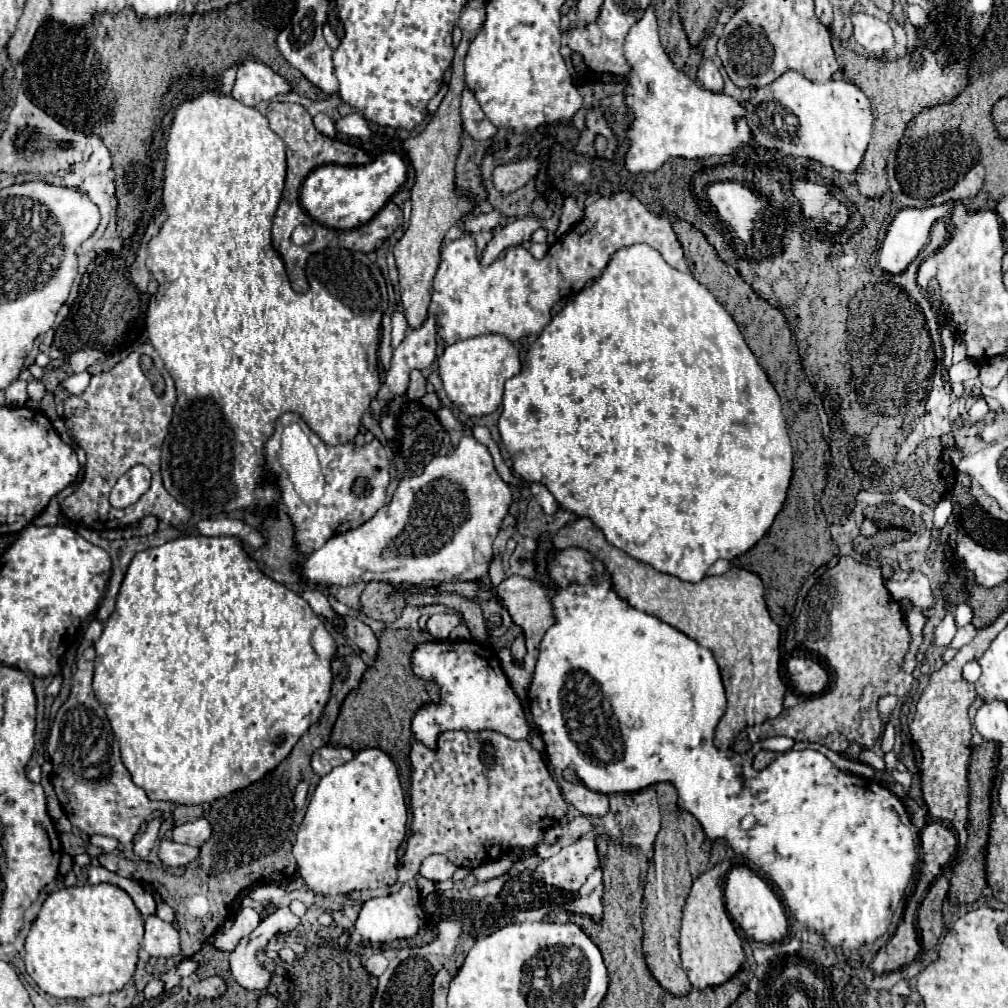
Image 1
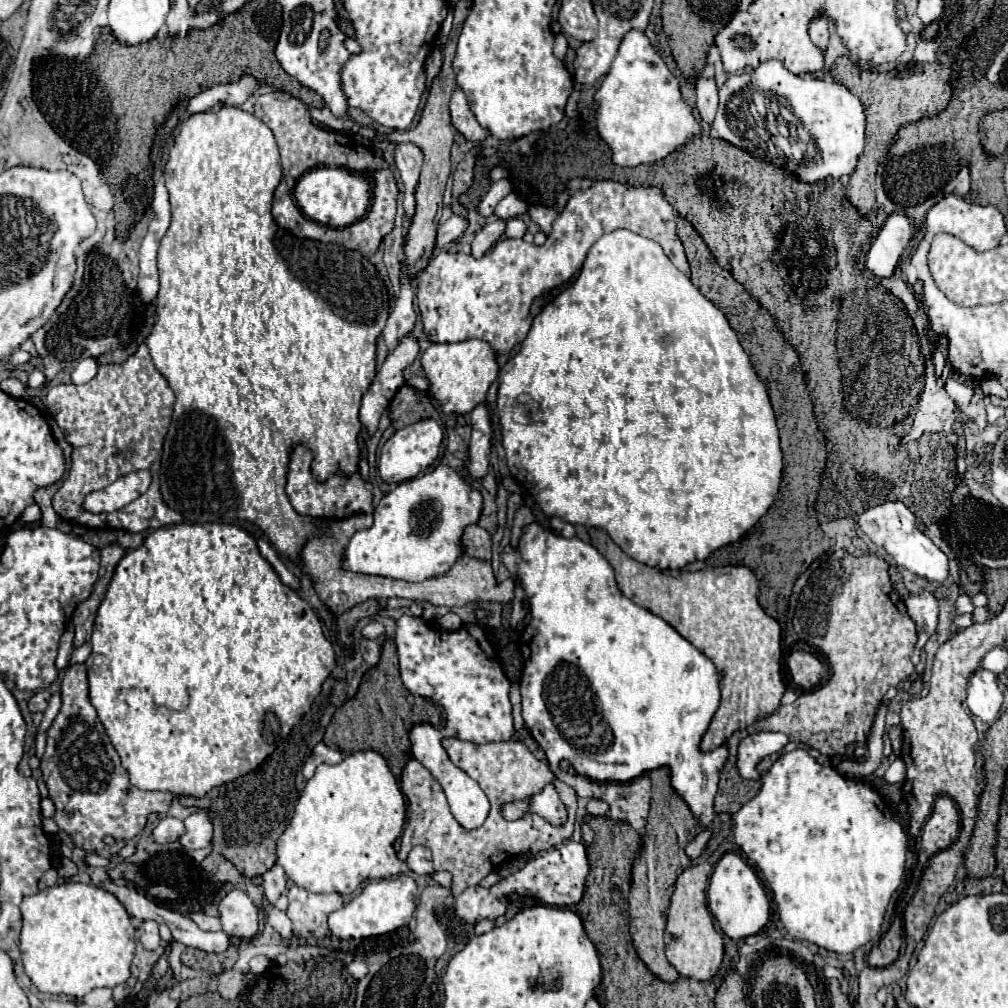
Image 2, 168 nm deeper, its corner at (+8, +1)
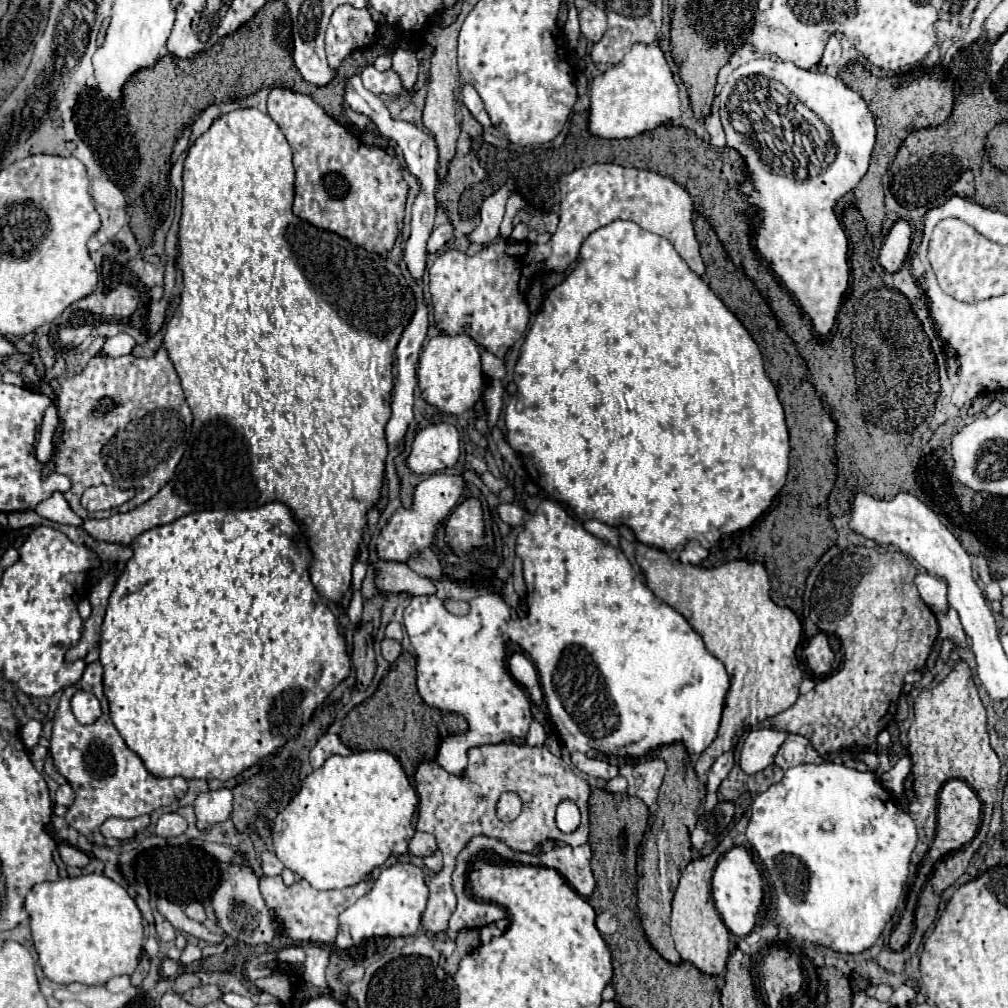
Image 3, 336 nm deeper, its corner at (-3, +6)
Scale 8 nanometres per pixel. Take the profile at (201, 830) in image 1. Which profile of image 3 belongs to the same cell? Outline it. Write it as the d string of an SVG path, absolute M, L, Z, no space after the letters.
M177 812L173 814L163 814L155 826L157 836L163 838L171 838L171 836L181 836L187 830L187 822L183 816L179 816Z

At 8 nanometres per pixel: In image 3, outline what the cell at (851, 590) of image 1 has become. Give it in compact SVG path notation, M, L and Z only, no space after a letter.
M849 546L839 556L829 560L817 576L811 592L811 620L821 632L833 634L841 640L845 662L835 676L817 682L813 692L799 696L799 700L785 712L771 718L775 730L787 730L811 740L815 750L823 756L839 750L865 750L871 746L881 730L887 728L897 710L897 700L907 672L925 666L925 660L935 642L935 616L921 600L913 578L919 570L901 552L875 552L867 546Z

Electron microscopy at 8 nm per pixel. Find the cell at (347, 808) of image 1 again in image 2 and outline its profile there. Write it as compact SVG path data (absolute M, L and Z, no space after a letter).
M358 751L358 753L352 753L348 755L342 763L338 765L320 765L314 773L312 779L308 779L298 803L296 803L296 809L294 809L294 815L290 819L290 823L286 825L286 831L278 837L276 841L276 857L278 857L278 865L284 867L286 871L286 877L288 881L292 881L294 885L310 891L310 893L340 893L340 895L352 895L364 881L368 879L386 879L386 877L396 877L396 875L410 873L408 865L404 861L398 859L396 851L394 851L394 841L400 837L402 833L402 827L404 827L404 819L406 819L406 799L400 791L400 787L396 785L396 779L394 775L390 773L386 761L382 755L378 755L376 751Z

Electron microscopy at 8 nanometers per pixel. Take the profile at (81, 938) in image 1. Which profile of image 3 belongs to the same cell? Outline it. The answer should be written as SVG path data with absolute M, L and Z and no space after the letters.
M103 874L59 878L31 888L25 908L31 916L31 936L45 976L57 984L81 982L99 986L123 974L133 974L143 952L143 920L127 890Z

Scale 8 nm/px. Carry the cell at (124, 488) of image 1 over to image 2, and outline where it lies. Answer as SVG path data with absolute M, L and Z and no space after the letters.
M136 471L126 477L120 477L106 489L88 493L88 497L84 497L84 503L82 503L84 511L110 513L110 511L122 509L124 505L128 505L136 497L140 497L148 489L148 485L150 485L148 471Z

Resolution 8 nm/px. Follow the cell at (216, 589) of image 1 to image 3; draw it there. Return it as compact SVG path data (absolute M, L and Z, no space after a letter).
M273 502L273 504L265 504L261 508L253 508L253 510L207 510L207 512L195 512L195 514L187 514L187 516L181 516L177 520L173 520L171 524L163 524L163 526L157 526L155 530L151 532L143 532L141 536L137 536L135 544L133 544L133 556L129 558L125 570L121 572L117 584L115 584L115 590L111 592L111 598L109 598L109 606L107 606L107 614L103 618L103 626L101 626L101 642L99 642L99 650L101 650L101 664L103 664L103 692L105 692L105 698L109 700L109 716L111 716L111 722L115 724L115 728L119 730L119 734L123 736L123 740L127 742L127 746L143 760L145 768L149 770L149 774L157 776L157 778L175 778L175 776L181 776L185 780L221 780L221 782L227 782L229 778L241 774L243 770L251 768L257 760L277 752L285 742L289 742L297 732L299 732L299 716L297 712L301 714L301 704L303 704L303 696L307 696L309 692L313 690L321 690L321 704L323 700L339 686L339 682L343 682L349 672L351 672L351 660L349 660L349 654L347 654L347 646L345 646L345 640L343 636L339 634L339 628L337 628L337 618L333 616L333 612L321 604L319 600L319 594L315 592L311 580L309 580L309 562L311 562L311 554L307 548L301 546L303 542L303 536L301 536L301 526L299 522L293 518L293 514L289 512L289 508L285 504L279 504L279 502Z

